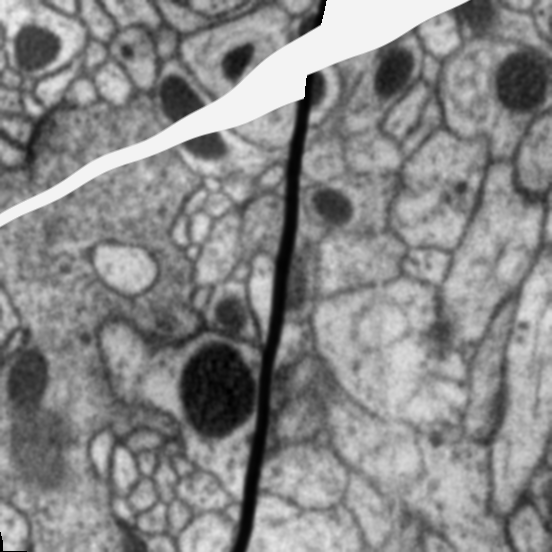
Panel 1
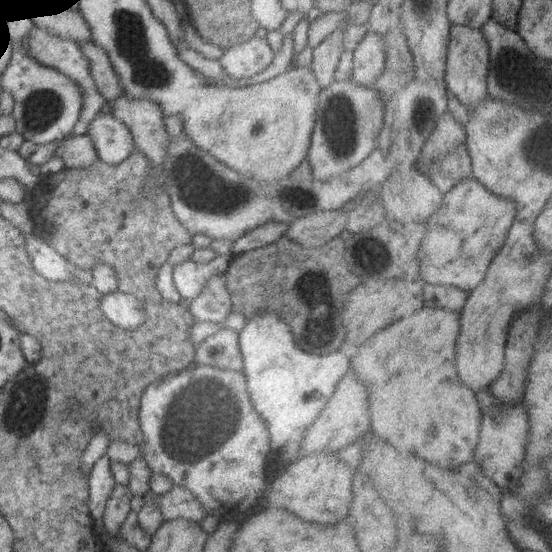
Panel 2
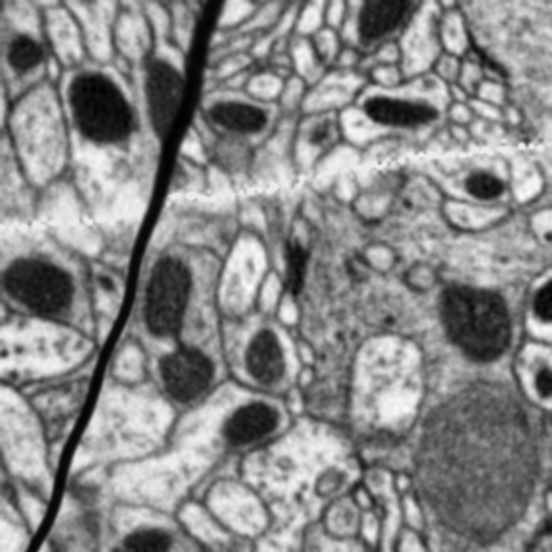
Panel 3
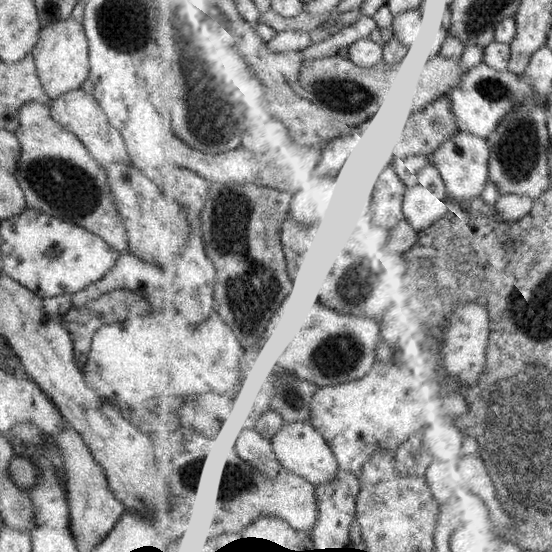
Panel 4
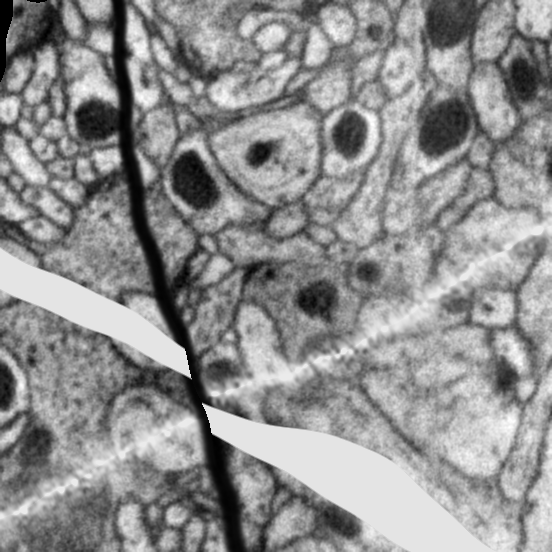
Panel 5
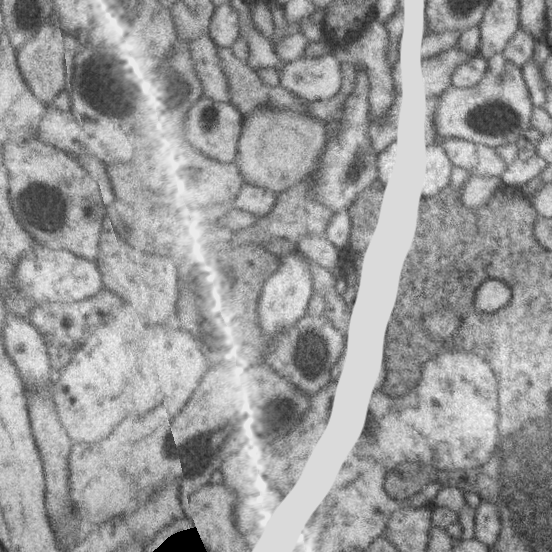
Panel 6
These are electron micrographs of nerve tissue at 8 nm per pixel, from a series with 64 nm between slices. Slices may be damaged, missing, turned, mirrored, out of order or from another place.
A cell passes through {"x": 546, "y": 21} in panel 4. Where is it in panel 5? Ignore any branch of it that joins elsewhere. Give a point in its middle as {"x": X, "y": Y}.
{"x": 97, "y": 5}

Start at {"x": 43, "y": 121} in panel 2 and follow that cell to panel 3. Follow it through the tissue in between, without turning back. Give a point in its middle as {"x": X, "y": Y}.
{"x": 410, "y": 113}

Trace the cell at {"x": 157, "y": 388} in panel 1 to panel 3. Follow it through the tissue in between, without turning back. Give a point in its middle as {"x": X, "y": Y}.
{"x": 283, "y": 473}

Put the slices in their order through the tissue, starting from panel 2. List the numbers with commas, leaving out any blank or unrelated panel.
2, 1, 5, 6, 3, 4

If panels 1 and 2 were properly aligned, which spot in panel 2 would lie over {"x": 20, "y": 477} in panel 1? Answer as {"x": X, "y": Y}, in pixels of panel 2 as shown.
{"x": 8, "y": 484}

